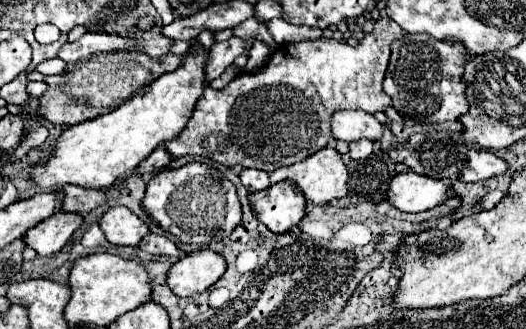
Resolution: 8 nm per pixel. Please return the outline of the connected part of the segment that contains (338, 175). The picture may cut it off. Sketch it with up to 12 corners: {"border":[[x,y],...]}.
{"border":[[333,147],[269,173],[323,205],[347,195],[349,173]]}

